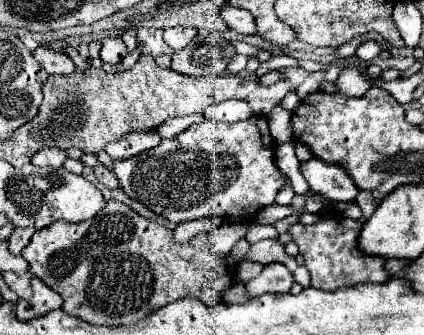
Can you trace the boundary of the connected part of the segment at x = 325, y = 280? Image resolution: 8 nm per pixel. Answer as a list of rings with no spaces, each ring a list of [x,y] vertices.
[[[320,218],[312,226],[294,224],[290,228],[292,240],[298,244],[300,254],[306,260],[306,268],[310,270],[312,286],[318,290],[336,290],[336,288],[348,288],[356,284],[368,284],[368,282],[386,282],[390,276],[384,270],[384,260],[376,256],[366,256],[358,250],[356,240],[360,236],[362,222],[356,222],[352,218]]]

